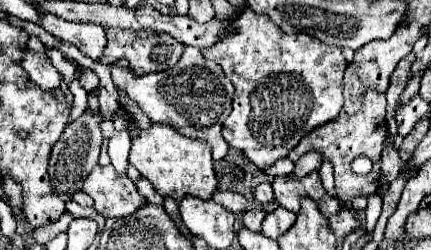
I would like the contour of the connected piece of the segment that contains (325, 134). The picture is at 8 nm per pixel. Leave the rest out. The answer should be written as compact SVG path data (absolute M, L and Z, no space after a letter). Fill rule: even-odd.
M375 90L367 92L363 98L363 108L353 114L353 116L341 116L339 120L319 126L317 130L313 130L311 134L307 134L299 146L289 154L289 158L293 162L297 162L305 152L321 152L323 160L331 162L333 166L333 174L335 174L335 188L339 194L339 200L343 204L347 204L349 200L353 200L355 196L369 196L375 194L381 186L381 152L383 152L383 144L387 140L387 122L385 122L385 110L387 110L387 100L385 94L379 94ZM359 156L369 156L373 160L373 170L367 176L359 176L351 170L351 162Z

